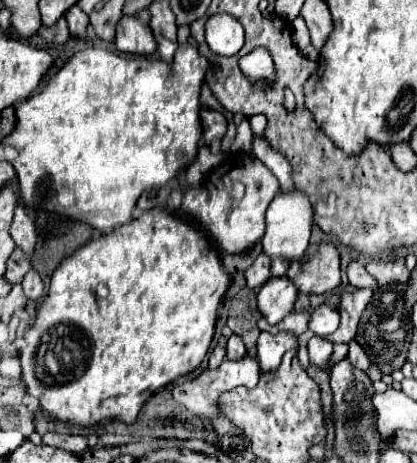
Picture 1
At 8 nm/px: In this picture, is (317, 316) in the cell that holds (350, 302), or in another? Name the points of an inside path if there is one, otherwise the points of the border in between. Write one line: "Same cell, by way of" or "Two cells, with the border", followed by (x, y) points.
Two cells, with the border (326, 337), (335, 334), (336, 330), (339, 328), (340, 315), (337, 309)

